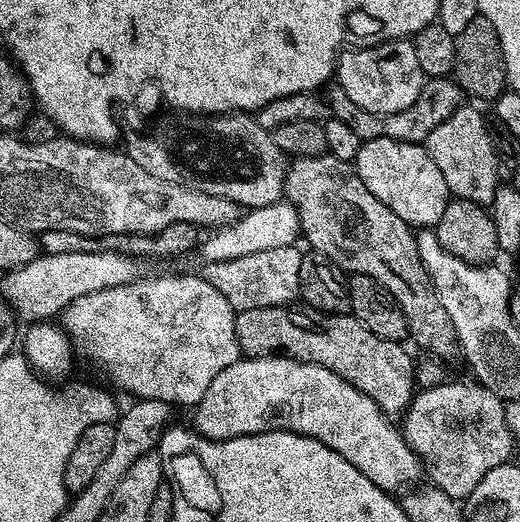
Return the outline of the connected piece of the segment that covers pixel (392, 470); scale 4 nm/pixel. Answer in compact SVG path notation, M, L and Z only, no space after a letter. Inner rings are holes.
M272 354L238 358L211 381L192 412L193 431L208 440L258 436L261 432L294 432L315 438L390 494L416 485L423 476L421 460L406 442L402 429L396 428L367 394L355 390L339 374L306 360Z

